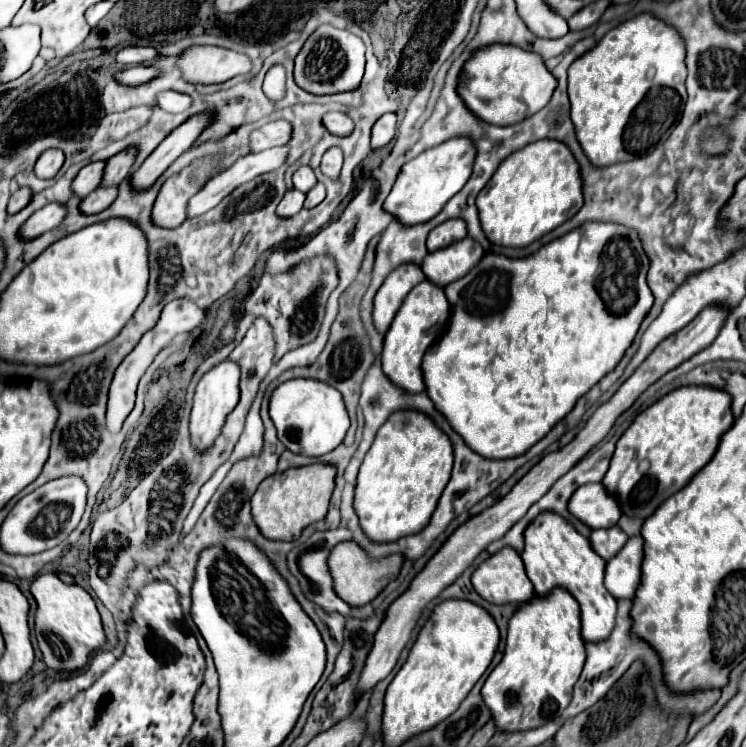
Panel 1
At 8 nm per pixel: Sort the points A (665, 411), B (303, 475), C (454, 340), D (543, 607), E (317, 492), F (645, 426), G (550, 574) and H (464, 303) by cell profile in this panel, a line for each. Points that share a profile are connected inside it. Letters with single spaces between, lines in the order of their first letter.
A F
B E
C H
D
G

